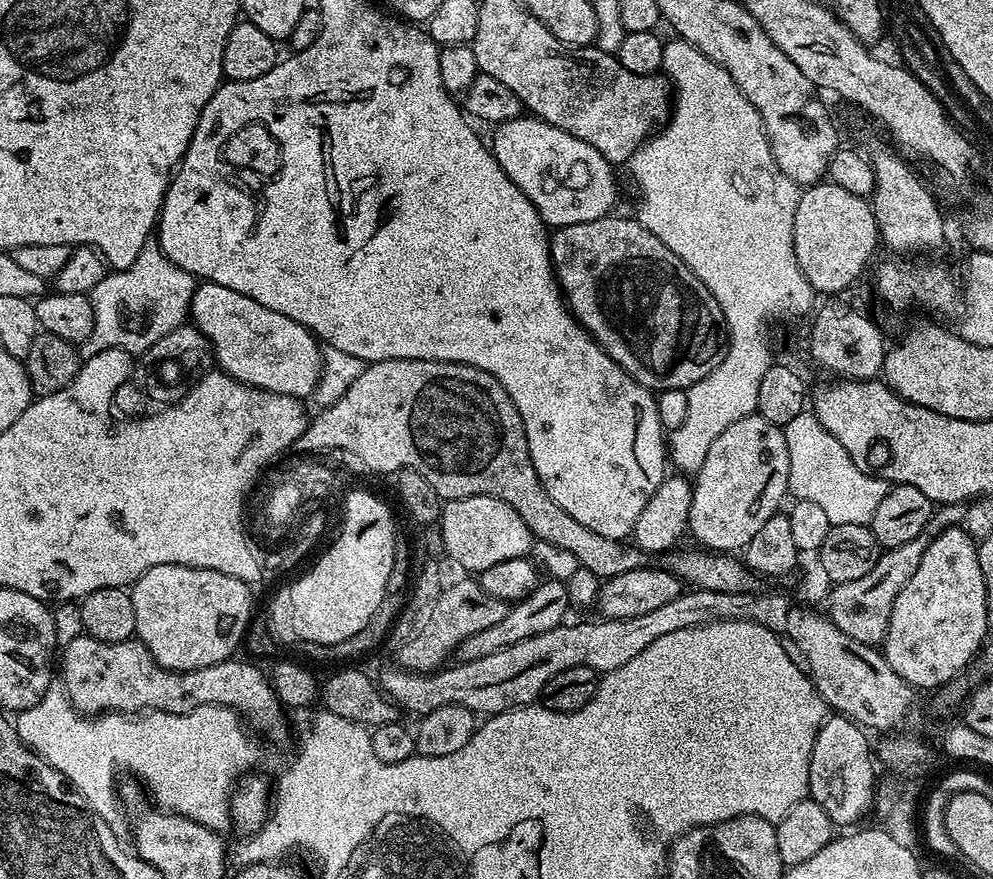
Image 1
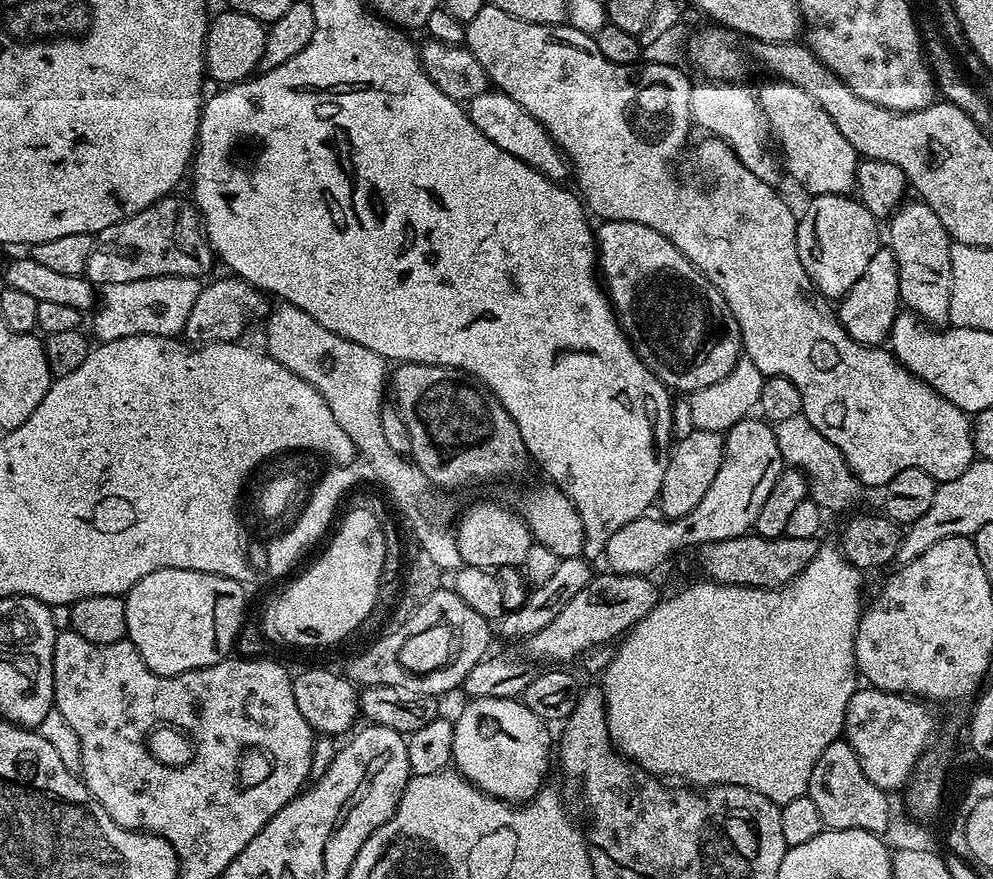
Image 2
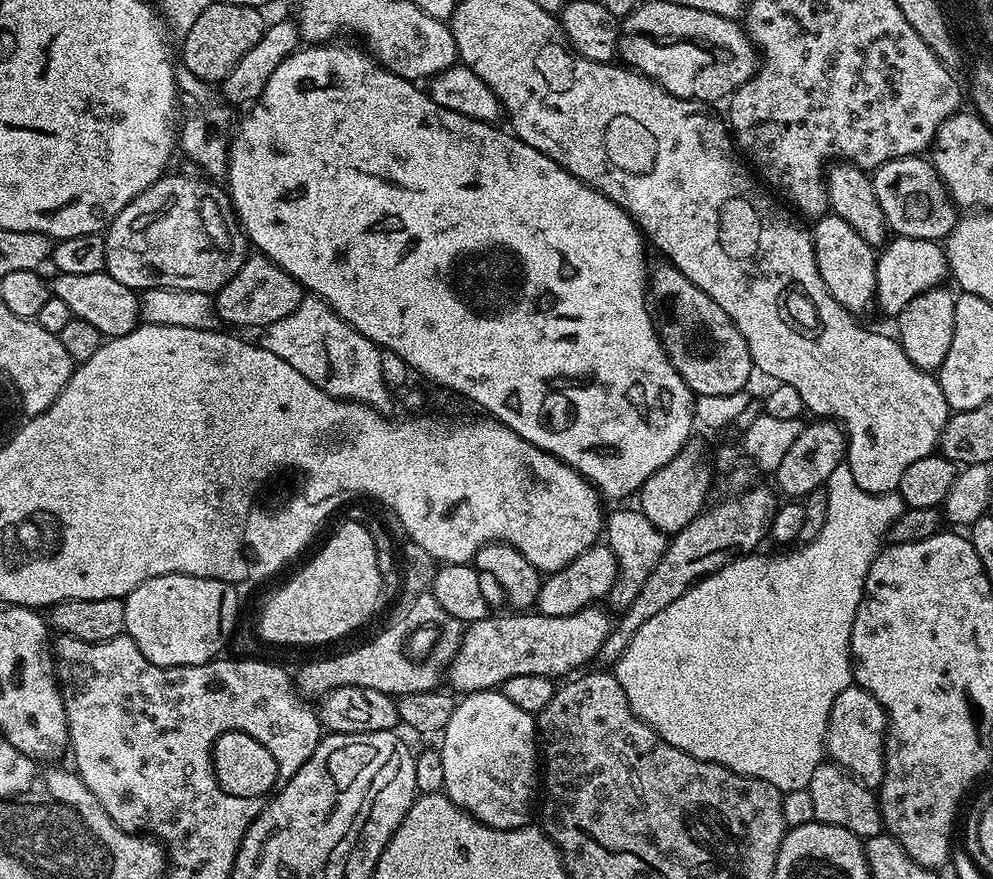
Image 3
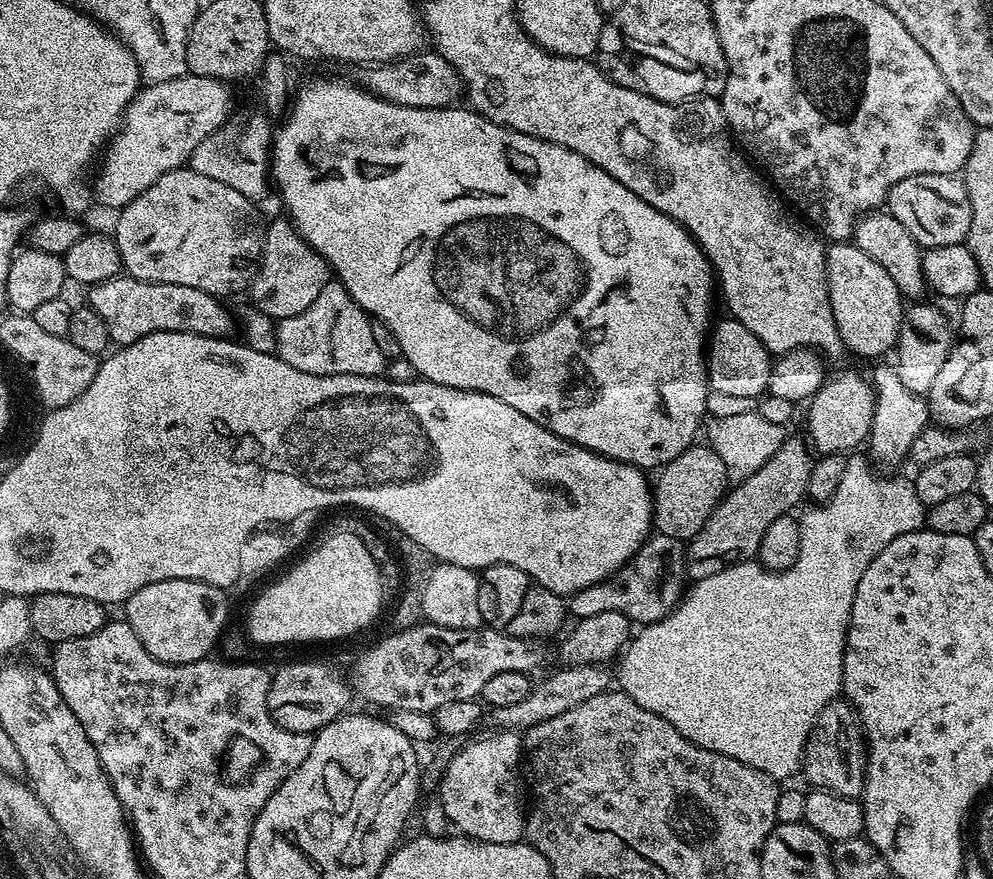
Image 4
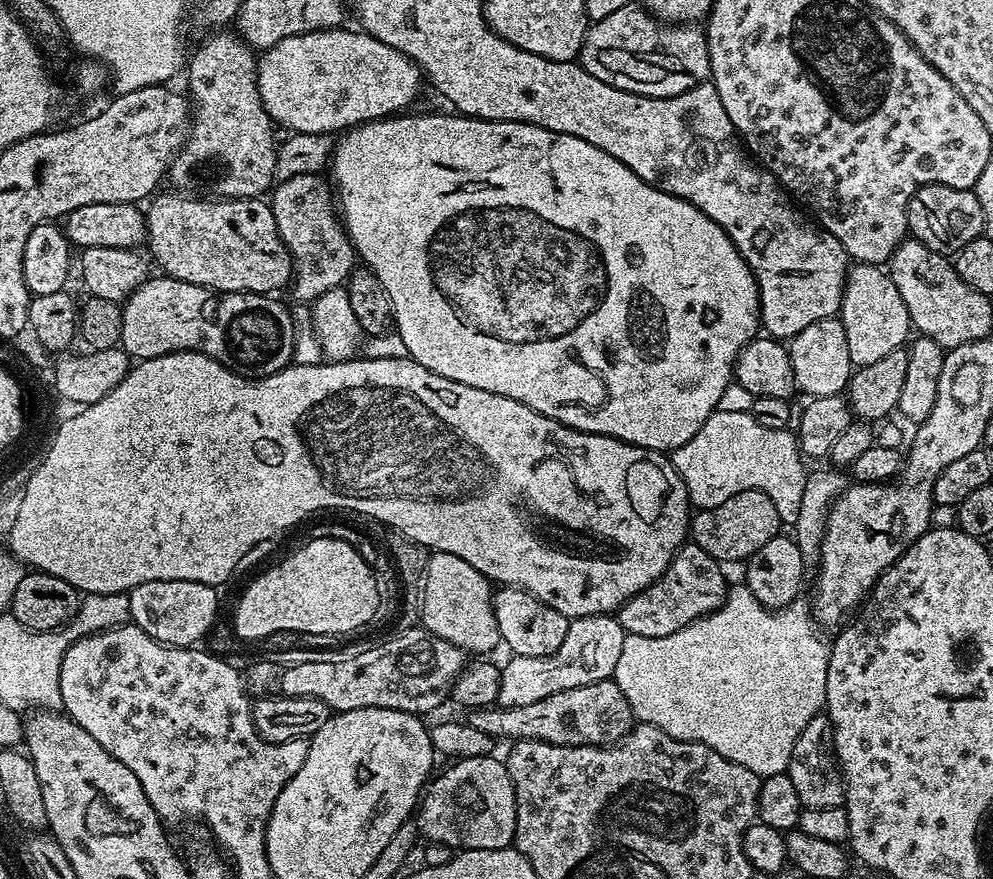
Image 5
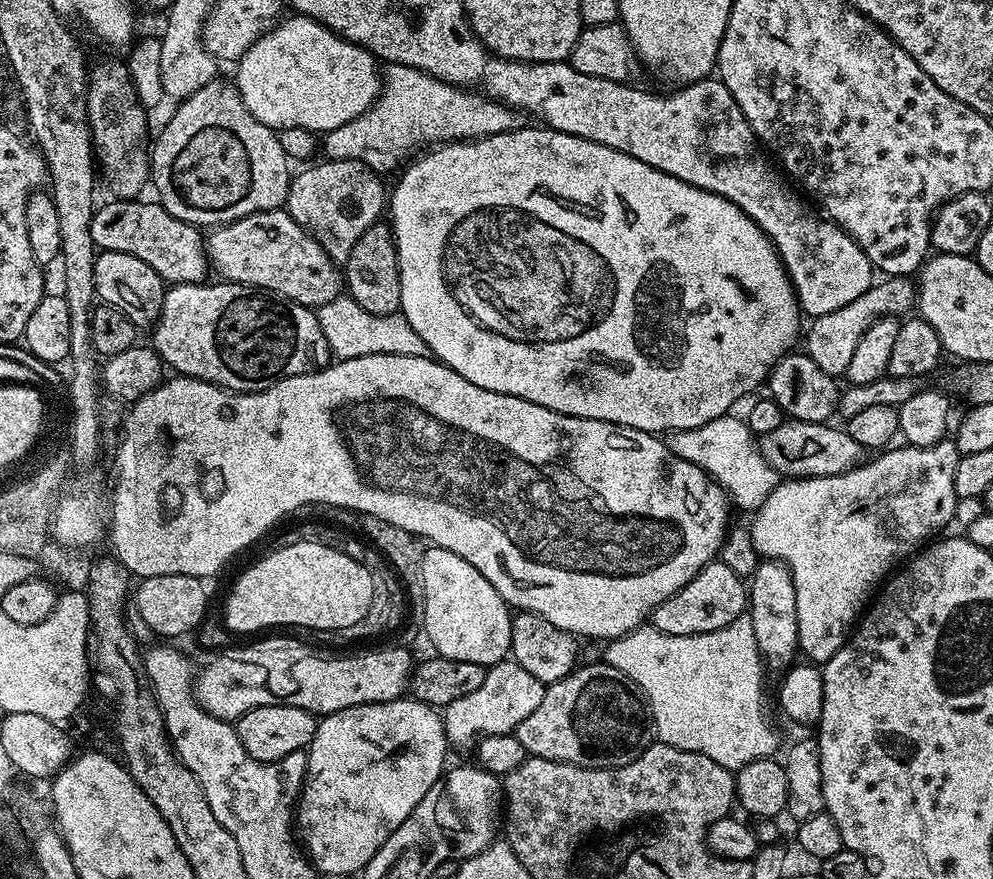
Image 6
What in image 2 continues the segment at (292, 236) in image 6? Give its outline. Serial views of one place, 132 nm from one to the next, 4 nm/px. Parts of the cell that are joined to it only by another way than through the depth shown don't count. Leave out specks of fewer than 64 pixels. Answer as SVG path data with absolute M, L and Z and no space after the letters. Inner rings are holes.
M176 194L163 196L146 210L95 233L86 279L94 286L138 282L155 276L204 278L214 264L209 242L195 203L179 200Z

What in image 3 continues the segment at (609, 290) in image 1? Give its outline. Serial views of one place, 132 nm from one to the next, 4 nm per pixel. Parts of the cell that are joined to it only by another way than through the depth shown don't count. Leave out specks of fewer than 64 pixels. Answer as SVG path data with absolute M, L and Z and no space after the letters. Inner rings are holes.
M660 262L660 265L651 269L648 278L648 306L656 322L656 330L660 333L660 342L668 354L668 361L678 370L678 374L686 382L686 386L696 396L706 394L734 394L745 391L749 386L748 379L754 376L750 350L746 346L746 338L738 334L738 326L730 322L726 310L710 298L698 286L686 278L677 268L673 268L667 262Z

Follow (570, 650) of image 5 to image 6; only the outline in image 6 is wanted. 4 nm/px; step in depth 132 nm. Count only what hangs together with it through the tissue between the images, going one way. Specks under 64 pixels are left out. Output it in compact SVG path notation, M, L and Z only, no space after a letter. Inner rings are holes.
M511 658L491 665L485 671L482 686L478 686L478 690L465 694L463 698L454 698L454 702L442 709L444 733L449 745L453 749L471 749L482 736L515 733L518 722L522 722L530 710L541 704L545 687L545 684L538 682L538 678L534 678L534 674L522 670L522 666L518 666Z

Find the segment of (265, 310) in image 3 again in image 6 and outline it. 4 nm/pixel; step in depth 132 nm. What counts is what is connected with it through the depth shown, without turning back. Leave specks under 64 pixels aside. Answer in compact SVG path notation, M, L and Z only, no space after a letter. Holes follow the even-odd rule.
M321 159L321 164L316 164L313 168L304 168L297 171L292 177L292 184L288 187L288 203L286 210L326 250L330 259L337 262L344 262L350 257L350 250L362 234L370 230L372 224L381 219L386 208L386 184L382 181L381 173L373 172L367 168L361 160L330 160Z

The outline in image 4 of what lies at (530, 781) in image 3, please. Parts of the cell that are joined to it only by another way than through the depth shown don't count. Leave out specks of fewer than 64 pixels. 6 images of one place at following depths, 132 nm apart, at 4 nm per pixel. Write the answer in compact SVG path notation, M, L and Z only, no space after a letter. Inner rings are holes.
M498 730L488 735L461 747L444 771L438 795L449 823L461 835L499 845L519 843L526 819L520 788L522 774L518 772L522 766L522 738L512 730Z

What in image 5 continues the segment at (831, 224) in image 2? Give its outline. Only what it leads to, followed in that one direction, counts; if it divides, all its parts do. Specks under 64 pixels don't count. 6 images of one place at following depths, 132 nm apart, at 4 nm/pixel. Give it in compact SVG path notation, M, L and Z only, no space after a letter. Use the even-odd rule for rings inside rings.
M853 263L848 269L844 283L844 297L838 313L842 326L845 327L847 349L856 368L870 366L870 362L879 362L893 350L905 347L913 331L912 319L894 286L891 276L881 265Z

